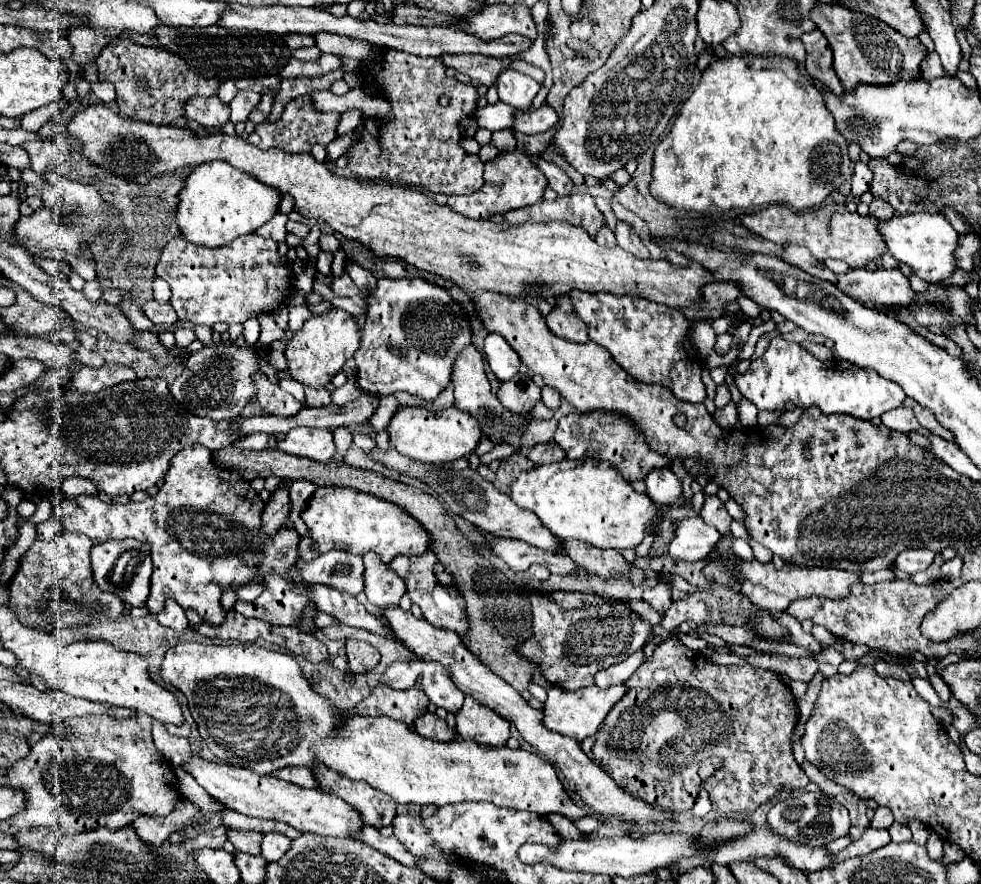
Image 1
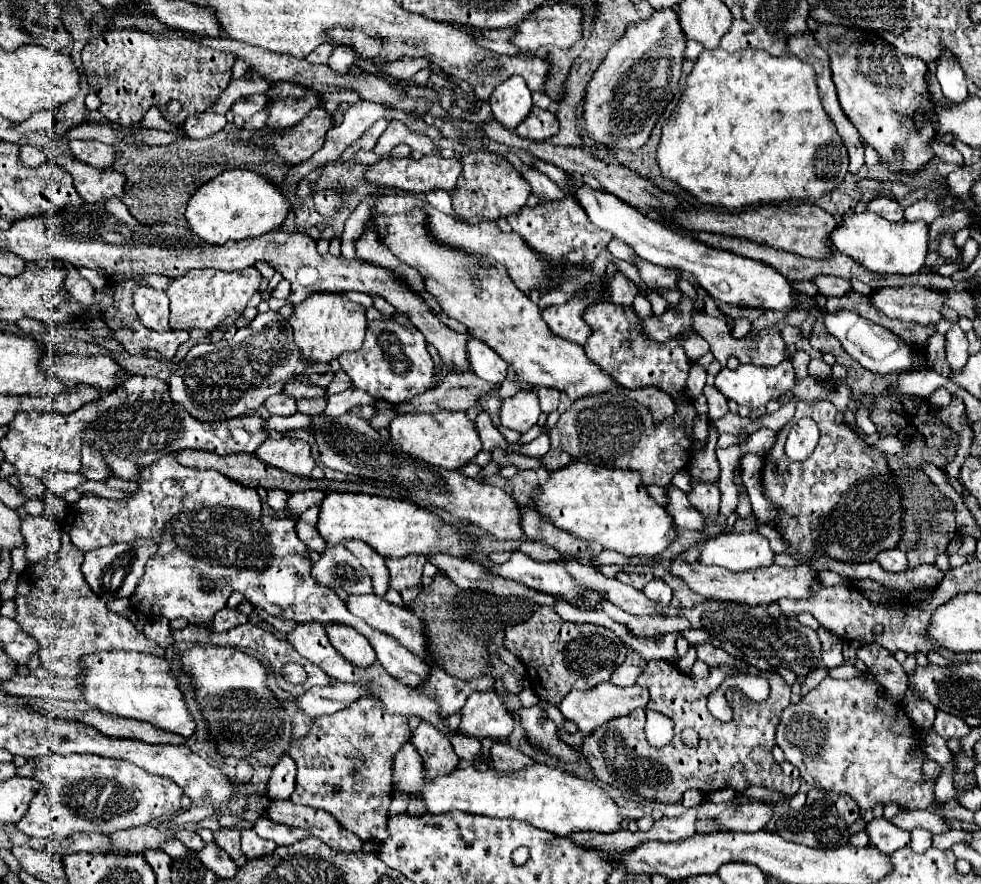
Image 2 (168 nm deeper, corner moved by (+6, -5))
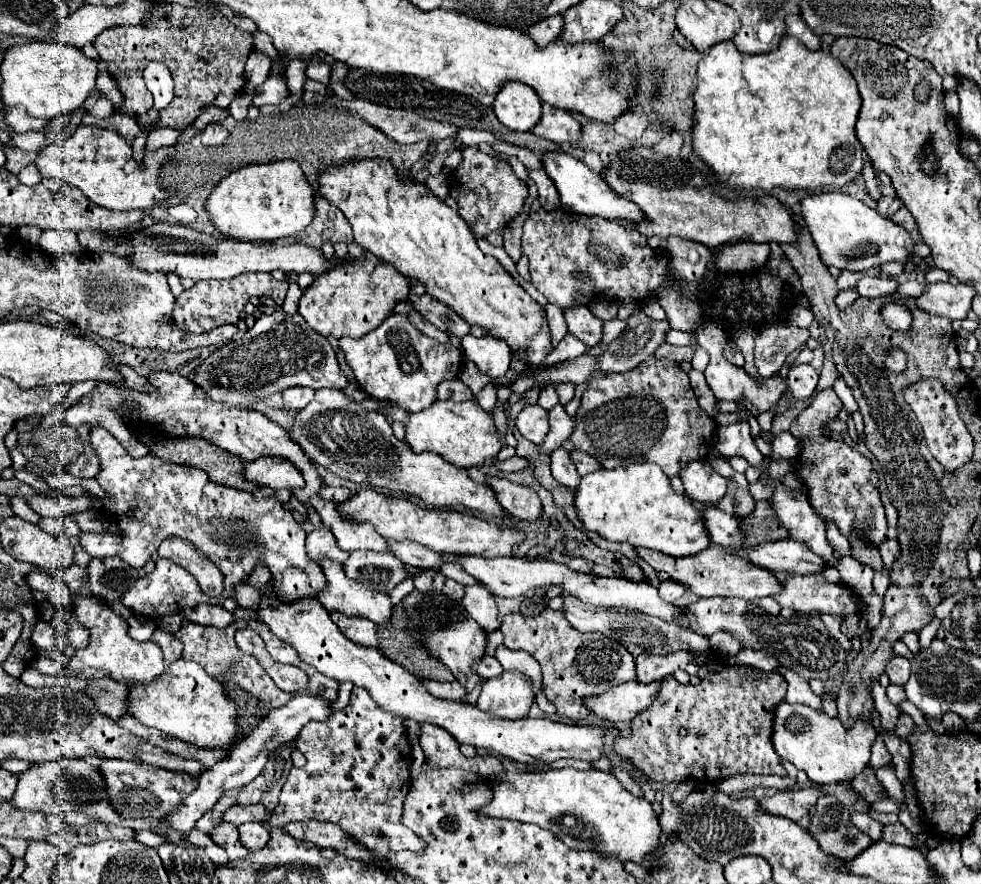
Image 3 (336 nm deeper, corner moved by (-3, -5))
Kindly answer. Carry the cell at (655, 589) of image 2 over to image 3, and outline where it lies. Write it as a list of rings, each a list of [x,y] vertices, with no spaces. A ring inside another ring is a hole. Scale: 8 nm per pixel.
[[[662,580],[658,590],[660,590],[660,598],[666,602],[676,602],[686,592],[684,586],[678,586],[678,582],[670,582],[670,580]]]

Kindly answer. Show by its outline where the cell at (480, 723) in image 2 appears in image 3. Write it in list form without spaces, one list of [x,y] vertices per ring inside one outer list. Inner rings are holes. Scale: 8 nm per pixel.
[[[516,670],[502,672],[498,678],[484,682],[478,708],[502,718],[524,718],[534,704],[534,690],[528,676]]]

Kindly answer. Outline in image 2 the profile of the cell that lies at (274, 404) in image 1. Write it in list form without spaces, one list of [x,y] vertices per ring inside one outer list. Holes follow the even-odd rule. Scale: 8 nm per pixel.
[[[273,394],[265,400],[265,406],[271,416],[293,416],[297,412],[295,398],[285,394]]]

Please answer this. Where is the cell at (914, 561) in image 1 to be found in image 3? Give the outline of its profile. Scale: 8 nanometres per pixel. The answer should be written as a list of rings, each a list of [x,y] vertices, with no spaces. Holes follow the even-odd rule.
[[[884,540],[884,544],[880,544],[880,556],[884,560],[884,568],[890,568],[898,558],[898,554],[900,554],[898,540]]]

